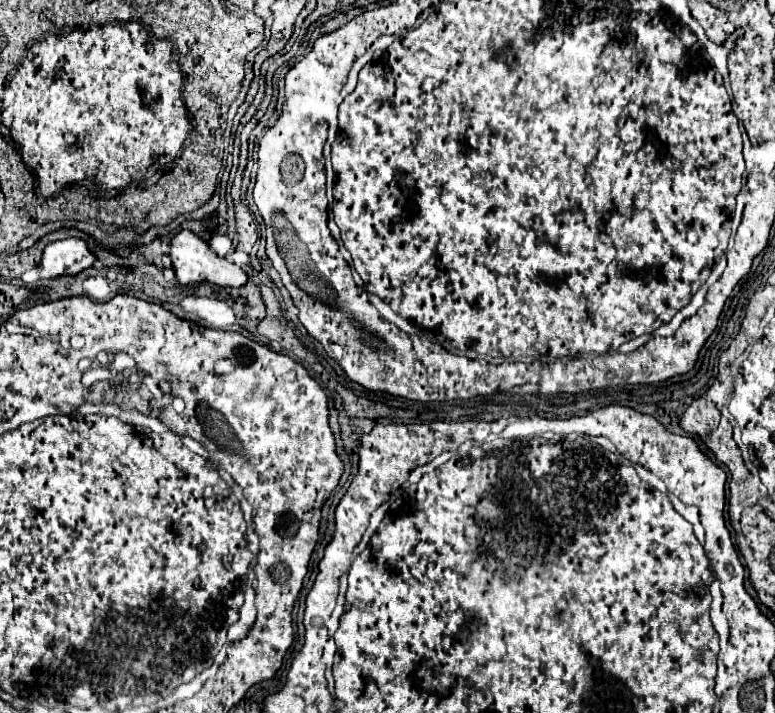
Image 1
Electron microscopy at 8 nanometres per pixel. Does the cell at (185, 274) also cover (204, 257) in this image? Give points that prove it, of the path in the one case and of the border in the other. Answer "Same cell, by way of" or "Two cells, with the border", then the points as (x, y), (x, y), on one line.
Same cell, by way of (189, 263)

